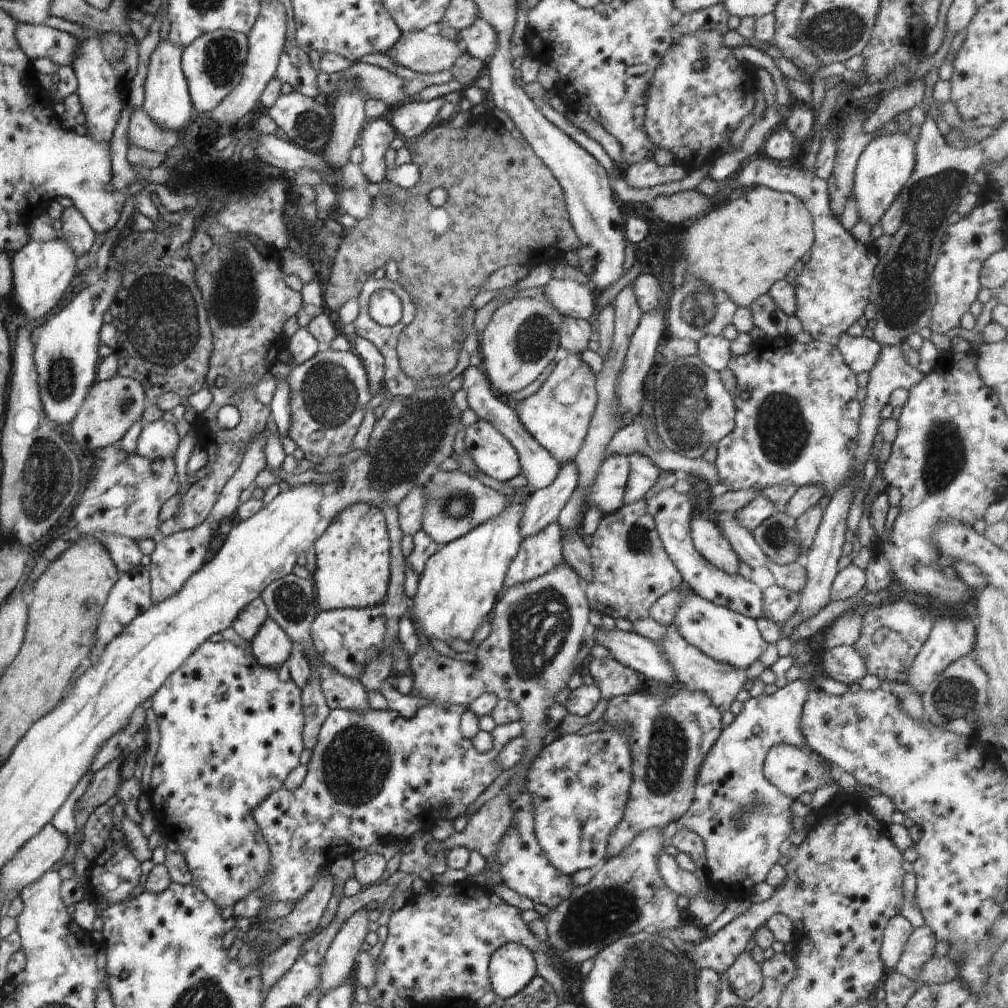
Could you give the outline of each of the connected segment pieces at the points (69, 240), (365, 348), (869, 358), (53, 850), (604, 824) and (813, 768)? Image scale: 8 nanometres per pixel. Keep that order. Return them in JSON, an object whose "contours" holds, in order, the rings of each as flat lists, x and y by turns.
{"contours":[[[74,206,65,208,61,215,60,238,72,249,76,256,89,254,96,238,88,221]],[[354,334,351,338,352,351,361,358,365,366,368,378,369,389,373,395,381,392,383,387,383,374,385,367,385,360,383,354,365,338]],[[845,333,836,343,844,362,855,372,868,372,876,364,881,346,868,337,852,337]],[[52,824,44,826,2,868,6,892,19,892,64,856,71,841]],[[621,727,604,728,584,736,575,733,558,736,535,754,526,778,526,791,532,797,535,814,535,835,552,866,561,873,573,875,578,870,594,868,605,858,608,835,622,820,629,799,631,766,631,750]],[[780,743,773,746,768,752,763,764,763,773,766,778,785,796,796,800,803,793,814,793,816,789,822,788,826,784,835,782,831,777,832,763,828,763,817,755,809,747,800,747]]]}

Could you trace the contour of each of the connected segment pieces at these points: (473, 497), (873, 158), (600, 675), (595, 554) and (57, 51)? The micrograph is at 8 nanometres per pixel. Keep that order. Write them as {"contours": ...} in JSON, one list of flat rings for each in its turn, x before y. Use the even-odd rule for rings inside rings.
{"contours":[[[460,470,438,471,426,485,425,497,427,505,421,529,440,546,464,536,488,520,498,518,509,505,506,496,483,484,481,478,464,474]],[[906,132,894,134,876,134,857,160,853,178,854,200,858,207,859,220,864,220,871,227,880,222,882,215,898,198,900,191,912,174,916,162,915,143,910,140]],[[612,657,594,658,589,663,588,674,600,689,602,700,631,695,642,678,635,670,622,666]],[[640,499,631,503,624,503,620,510,617,510,616,512,613,512,609,515,604,515,600,521,600,524,598,525,598,528,596,529,596,532,594,532,592,535,592,544,589,548,589,551,591,554,591,571,593,575,591,576,591,581,584,582,582,578,580,578,580,580,587,601,589,602,589,607,591,610,596,610,596,612,599,612,602,616,611,616,615,620,617,618,626,618,626,620,630,620,630,622,638,620,639,618,649,617,649,610,651,606,655,604,656,600,662,598,662,596,665,595,669,590,678,587,683,582,682,575,678,572,677,566,672,562,672,559,664,550,653,519,653,515,647,511,646,500,644,499]],[[21,23,14,36,32,61,49,57,62,66,71,66,74,62,78,40,69,33,50,26]]]}

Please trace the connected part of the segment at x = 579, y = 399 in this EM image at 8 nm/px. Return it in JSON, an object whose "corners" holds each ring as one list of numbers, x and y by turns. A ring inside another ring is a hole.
{"corners":[[570,353,557,362,543,386,531,397,514,404,522,426,560,464,572,462,583,445,597,405,596,374,581,359]]}

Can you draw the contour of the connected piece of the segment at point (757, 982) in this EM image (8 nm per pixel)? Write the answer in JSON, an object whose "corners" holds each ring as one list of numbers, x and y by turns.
{"corners":[[743,952,725,972,731,989,744,1000,751,1000,763,988,762,965]]}

